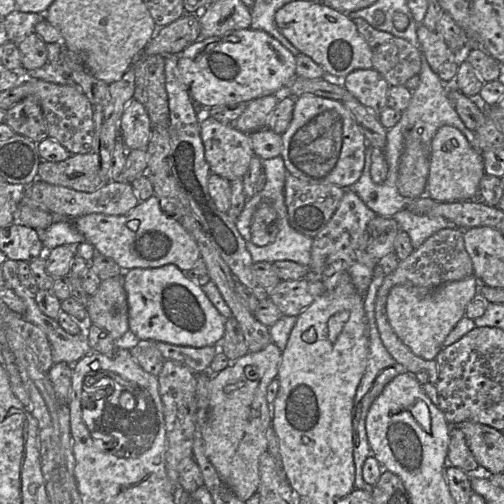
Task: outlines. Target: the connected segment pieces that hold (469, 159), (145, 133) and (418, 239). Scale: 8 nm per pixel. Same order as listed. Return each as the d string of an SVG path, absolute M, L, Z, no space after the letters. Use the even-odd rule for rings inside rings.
M441 126L434 134L430 145L426 196L443 203L476 200L484 174L481 152L472 146L457 128Z
M132 99L126 105L120 120L120 138L127 150L146 149L152 125L144 106Z
M406 209L391 216L400 227L406 232L414 249L419 248L422 243L437 231L445 228L456 228L456 225L443 217L429 217L417 215Z

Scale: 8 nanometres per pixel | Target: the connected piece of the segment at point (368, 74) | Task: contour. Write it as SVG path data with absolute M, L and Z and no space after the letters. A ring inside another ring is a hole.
M357 69L347 74L342 85L376 116L387 106L390 85L375 69Z

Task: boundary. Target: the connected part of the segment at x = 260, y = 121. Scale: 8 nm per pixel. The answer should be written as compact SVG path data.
M275 94L256 98L248 102L244 112L231 123L237 130L250 134L266 129L269 115L274 110L279 99Z

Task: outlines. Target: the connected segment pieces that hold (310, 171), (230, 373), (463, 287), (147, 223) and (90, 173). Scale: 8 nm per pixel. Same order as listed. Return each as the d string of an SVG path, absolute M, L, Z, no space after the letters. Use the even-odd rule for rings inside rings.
M315 95L295 98L291 121L281 137L280 156L287 172L305 182L334 184L344 189L361 176L368 143L341 101Z
M272 342L258 352L248 352L232 361L222 371L211 375L209 405L206 420L200 428L204 452L220 479L241 501L257 493L259 486L259 459L267 451L266 431L271 425L271 406L266 401L268 385L277 377L282 351Z
M474 275L444 283L435 289L396 285L389 291L386 302L388 321L399 339L415 355L425 360L435 359L448 334L465 316L467 304L478 296L480 285Z
M155 194L146 201L139 202L125 215L91 213L73 219L73 223L86 242L94 246L96 253L113 259L123 271L157 268L167 264L187 271L200 259L195 240L177 220L162 211Z
M91 152L71 154L59 162L41 161L37 178L82 192L93 192L106 184L99 175L97 159Z

